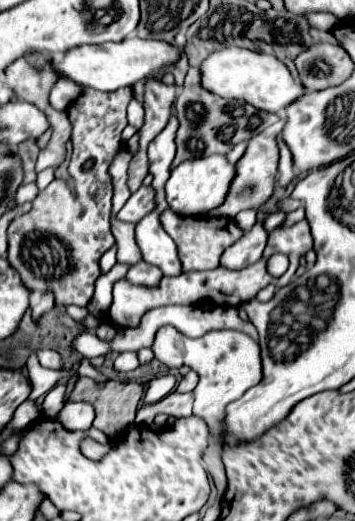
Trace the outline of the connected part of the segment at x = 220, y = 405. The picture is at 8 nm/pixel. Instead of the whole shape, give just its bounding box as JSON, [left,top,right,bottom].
[152,327,262,437]

